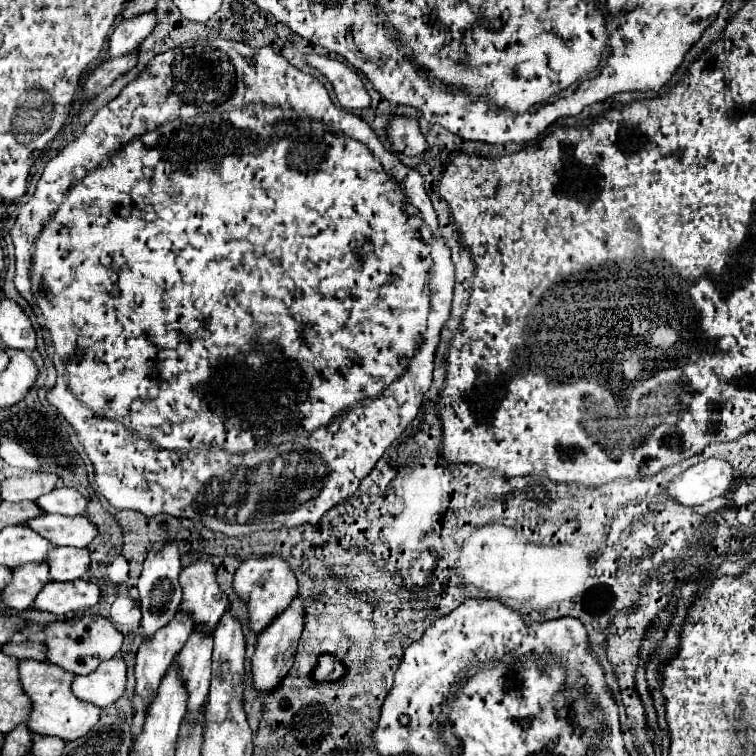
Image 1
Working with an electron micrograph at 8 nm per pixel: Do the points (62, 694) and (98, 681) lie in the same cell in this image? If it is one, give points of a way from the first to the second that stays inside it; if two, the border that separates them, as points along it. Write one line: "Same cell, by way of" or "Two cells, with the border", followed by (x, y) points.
Two cells, with the border (77, 676), (72, 681), (72, 693), (78, 699), (102, 708)

